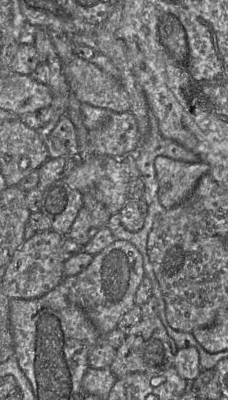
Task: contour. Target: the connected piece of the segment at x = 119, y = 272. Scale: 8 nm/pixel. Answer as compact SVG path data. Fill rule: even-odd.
M116 240L96 254L86 269L64 277L61 283L68 299L85 312L104 336L115 329L121 317L135 305L135 294L143 277L143 258L139 250L129 241Z

